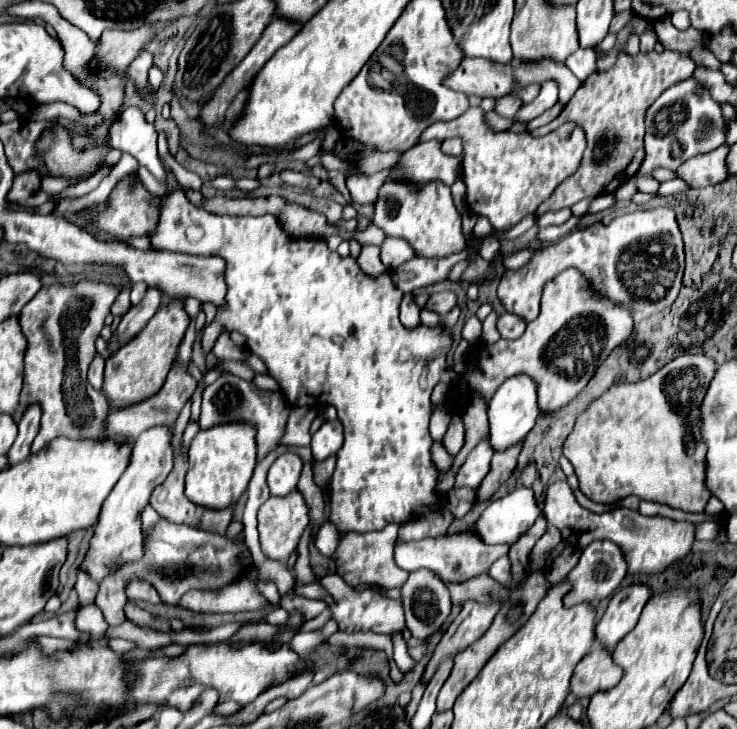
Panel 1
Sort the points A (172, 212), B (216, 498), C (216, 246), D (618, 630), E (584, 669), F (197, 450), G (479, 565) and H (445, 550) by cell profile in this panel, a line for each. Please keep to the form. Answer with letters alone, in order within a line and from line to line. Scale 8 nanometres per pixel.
A C
B F
D
E
G H

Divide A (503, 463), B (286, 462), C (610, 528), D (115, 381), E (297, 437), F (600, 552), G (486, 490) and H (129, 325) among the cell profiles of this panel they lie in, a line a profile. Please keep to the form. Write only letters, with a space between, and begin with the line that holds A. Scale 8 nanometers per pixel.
A G
B
C
D
E
F
H

